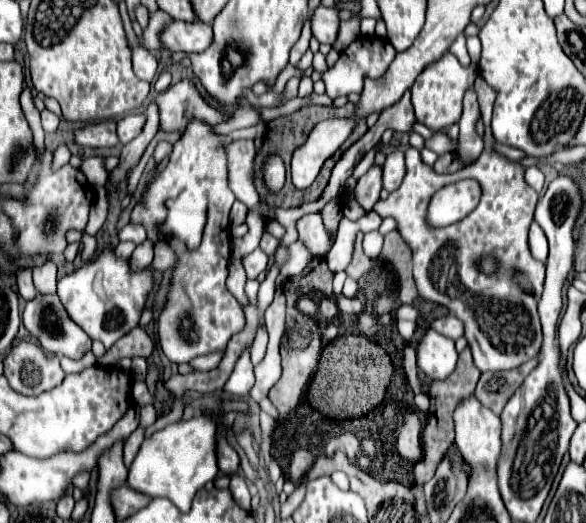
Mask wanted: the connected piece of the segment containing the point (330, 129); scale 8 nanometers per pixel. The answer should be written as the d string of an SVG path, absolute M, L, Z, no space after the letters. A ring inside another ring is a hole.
M328 119L312 129L308 143L298 147L292 157L292 183L298 189L306 189L314 183L322 163L348 139L352 127L352 119Z

